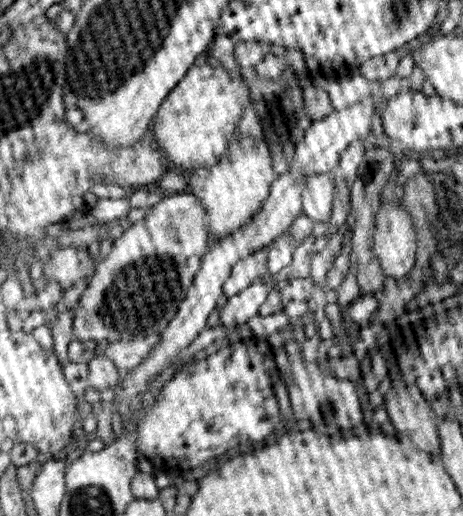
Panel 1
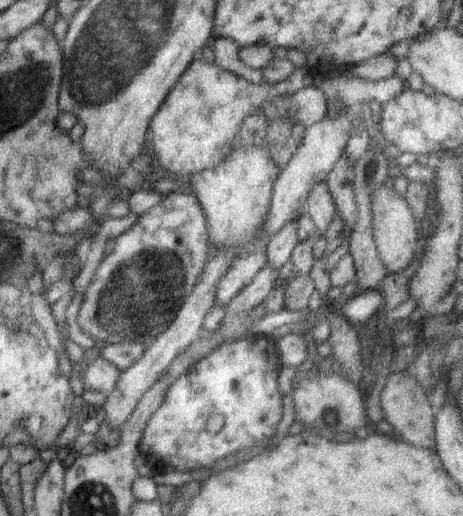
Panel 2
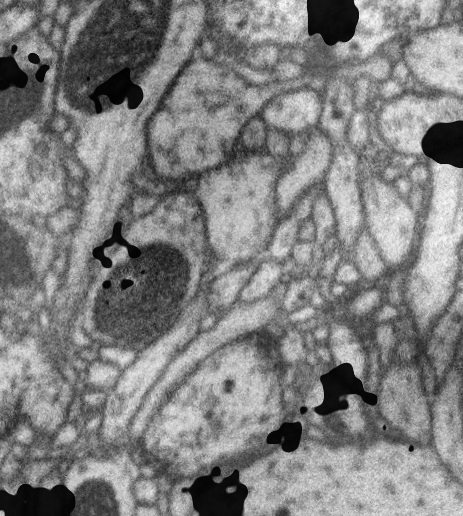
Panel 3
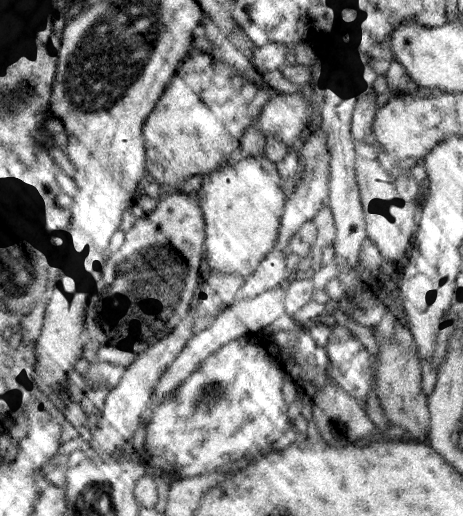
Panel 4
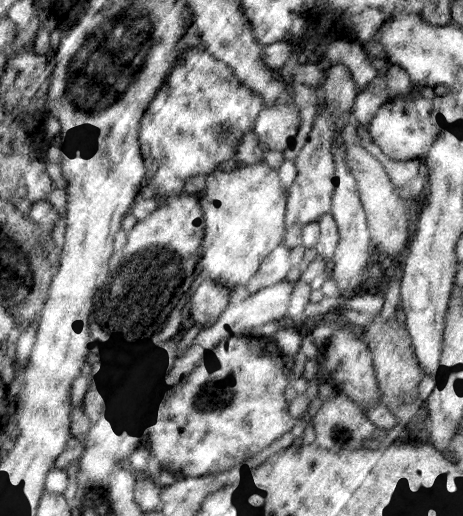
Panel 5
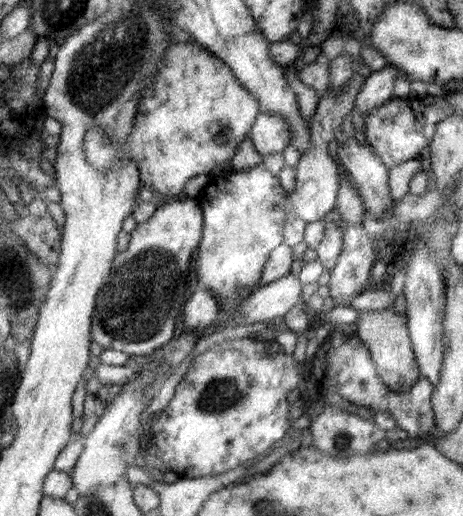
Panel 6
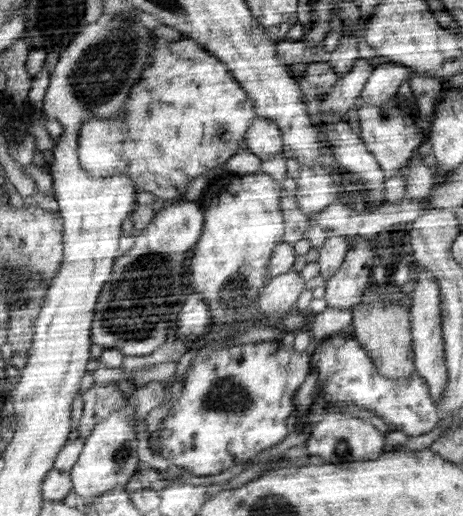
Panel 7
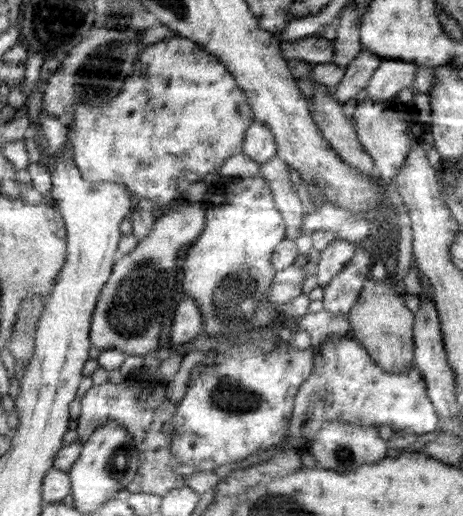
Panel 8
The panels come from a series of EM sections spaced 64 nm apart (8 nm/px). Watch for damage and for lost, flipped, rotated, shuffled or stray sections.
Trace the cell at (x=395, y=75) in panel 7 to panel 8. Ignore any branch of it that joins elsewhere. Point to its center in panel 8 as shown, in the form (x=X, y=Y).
(x=391, y=76)

